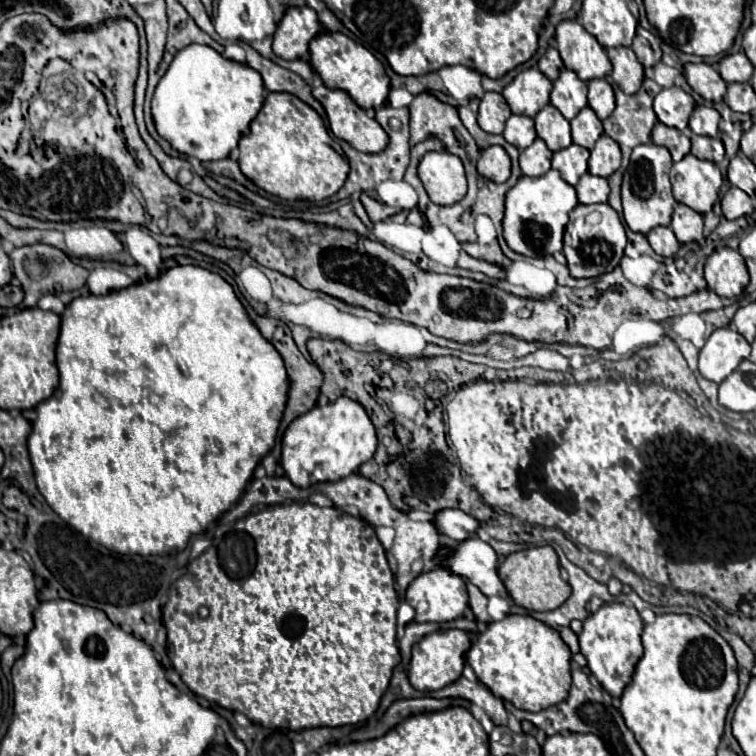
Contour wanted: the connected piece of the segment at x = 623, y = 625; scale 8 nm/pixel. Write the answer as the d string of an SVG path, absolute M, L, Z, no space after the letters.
M622 602L604 604L596 614L590 614L584 620L584 630L578 636L580 652L584 654L590 672L596 676L596 680L612 698L620 698L624 688L632 682L636 662L642 658L642 642L640 642L642 628L644 622L638 610L632 604Z

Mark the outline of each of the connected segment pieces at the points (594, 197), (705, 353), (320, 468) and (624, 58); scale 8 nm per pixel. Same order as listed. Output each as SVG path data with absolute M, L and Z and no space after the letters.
M586 172L576 184L576 194L578 194L580 204L598 204L598 202L608 200L610 186L608 186L606 178Z
M718 328L700 350L698 370L706 380L720 384L742 360L750 356L750 344L734 328Z
M338 398L332 404L314 406L310 412L292 420L282 436L280 464L294 486L310 488L320 482L336 482L350 476L360 464L372 458L376 444L376 430L366 410L350 398Z
M608 48L608 56L614 66L612 80L624 94L636 94L642 86L644 70L632 48Z

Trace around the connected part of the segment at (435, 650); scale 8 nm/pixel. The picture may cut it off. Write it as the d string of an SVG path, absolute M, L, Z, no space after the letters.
M442 630L424 636L412 648L412 662L408 670L410 684L420 692L432 692L444 688L446 684L452 684L462 676L462 668L466 662L464 654L468 652L468 648L470 648L470 638L464 630Z

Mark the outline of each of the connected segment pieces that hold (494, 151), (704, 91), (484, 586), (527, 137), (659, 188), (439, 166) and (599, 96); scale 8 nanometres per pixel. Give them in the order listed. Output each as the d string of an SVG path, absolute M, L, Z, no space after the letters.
M490 146L480 152L478 172L492 182L506 182L510 178L510 156L502 146Z
M686 64L684 76L694 92L698 92L708 102L722 102L726 94L726 82L718 74L718 70L710 64Z
M466 538L454 548L442 546L438 548L436 556L440 558L440 566L464 580L470 580L486 596L502 596L510 600L496 570L498 556L492 546L482 542L480 538Z
M510 116L502 136L506 138L506 142L516 146L518 150L524 150L536 140L534 120L528 116Z
M640 144L632 150L630 166L624 172L622 182L622 206L624 206L624 220L632 232L648 234L656 226L670 226L670 218L676 206L672 196L672 186L668 180L668 172L672 168L672 156L666 148L658 144Z
M446 150L426 152L418 164L418 178L422 180L430 200L438 206L452 206L466 196L462 160Z
M604 78L588 82L588 106L600 120L606 120L614 112L614 90Z

